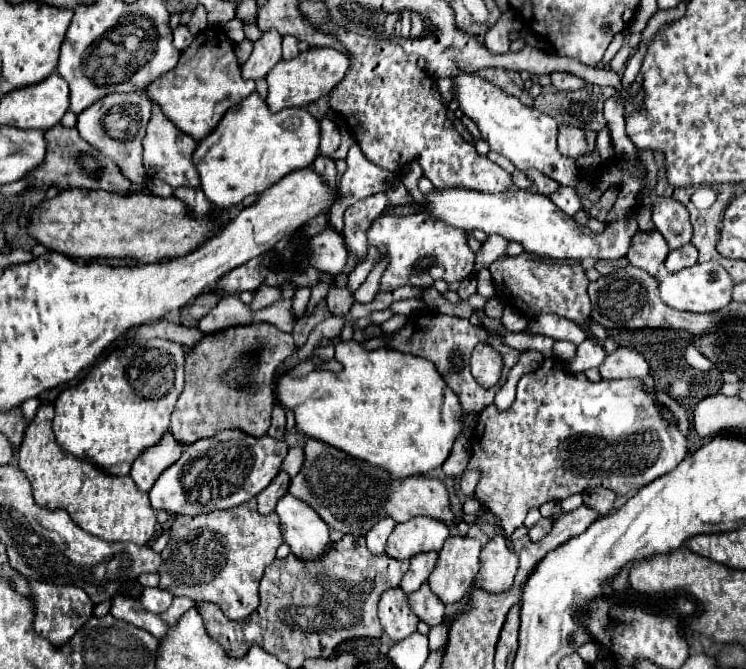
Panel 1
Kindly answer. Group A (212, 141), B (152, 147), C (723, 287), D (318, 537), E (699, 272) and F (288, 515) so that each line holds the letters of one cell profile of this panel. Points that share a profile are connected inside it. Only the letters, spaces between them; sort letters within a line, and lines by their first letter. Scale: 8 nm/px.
A
B
C E
D F

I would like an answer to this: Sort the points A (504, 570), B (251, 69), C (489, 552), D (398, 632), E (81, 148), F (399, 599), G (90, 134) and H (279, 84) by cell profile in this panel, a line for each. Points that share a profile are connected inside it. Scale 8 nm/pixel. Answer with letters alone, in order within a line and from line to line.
A C
B
D F
E
G
H

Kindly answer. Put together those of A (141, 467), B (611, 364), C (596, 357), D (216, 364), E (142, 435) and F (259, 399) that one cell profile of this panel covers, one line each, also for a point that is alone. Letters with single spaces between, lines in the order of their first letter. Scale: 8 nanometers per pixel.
A
B
C
D F
E

